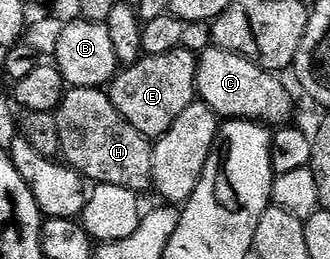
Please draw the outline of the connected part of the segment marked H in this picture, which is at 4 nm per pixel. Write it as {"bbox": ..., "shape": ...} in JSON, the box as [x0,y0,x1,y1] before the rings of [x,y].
{"bbox":[54,87,153,193],"shape":[[[68,87],[65,90],[60,106],[54,112],[56,140],[60,142],[60,155],[63,162],[79,175],[84,176],[89,184],[118,185],[143,193],[152,187],[152,149],[153,144],[148,136],[138,133],[132,125],[114,109],[112,98],[107,90],[98,87]]]}

